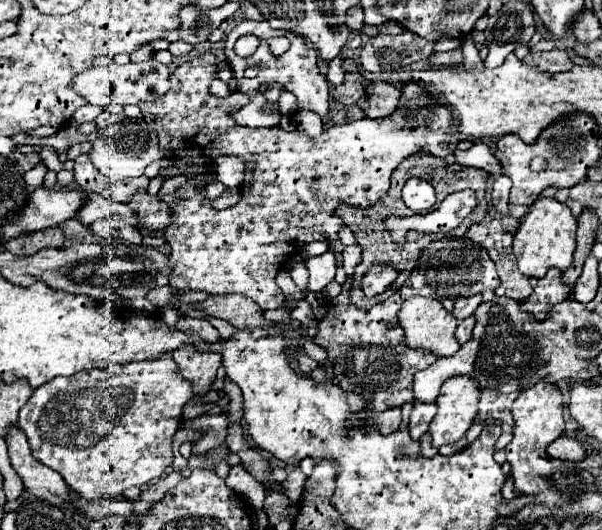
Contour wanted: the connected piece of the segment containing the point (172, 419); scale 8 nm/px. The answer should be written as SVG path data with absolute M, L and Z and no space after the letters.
M163 355L161 359L155 361L137 361L137 363L127 363L123 367L107 367L107 369L93 369L93 371L81 371L81 375L73 375L73 377L61 377L61 379L53 379L53 383L47 383L45 387L39 387L33 391L29 403L21 409L19 413L19 429L27 435L29 447L31 447L31 455L51 467L53 471L57 471L67 485L79 493L83 499L87 501L105 501L105 499L115 499L119 497L125 489L129 487L141 487L147 485L153 479L159 479L165 469L173 463L173 451L171 451L171 443L173 443L173 435L179 429L183 417L183 405L191 399L193 395L189 395L189 383L185 383L183 379L177 379L177 367L173 363L171 355Z

